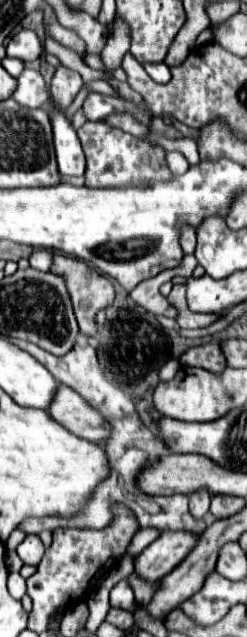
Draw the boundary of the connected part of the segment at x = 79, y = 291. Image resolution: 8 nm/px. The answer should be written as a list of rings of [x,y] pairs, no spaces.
[[[56,253],[56,255],[52,257],[50,273],[60,275],[60,277],[66,281],[66,289],[68,289],[70,299],[72,299],[72,307],[74,307],[74,315],[76,315],[80,333],[82,333],[82,335],[88,335],[88,337],[90,337],[90,335],[96,335],[96,333],[98,333],[96,313],[98,313],[100,309],[106,309],[106,307],[114,301],[114,287],[112,287],[112,283],[108,281],[108,277],[104,277],[98,269],[90,267],[86,261],[76,259],[76,257],[68,257],[68,255],[60,255],[60,253]]]

